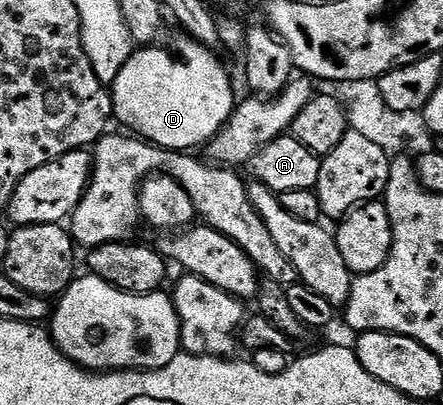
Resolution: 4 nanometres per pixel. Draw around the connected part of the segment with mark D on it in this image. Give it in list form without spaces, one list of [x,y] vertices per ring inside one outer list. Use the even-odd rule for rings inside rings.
[[[181,36],[178,40],[181,58],[159,47],[134,49],[127,64],[119,68],[119,76],[111,83],[113,118],[121,121],[126,131],[165,150],[189,152],[192,146],[204,147],[233,115],[233,82],[224,64],[213,55],[216,53],[193,38]]]

